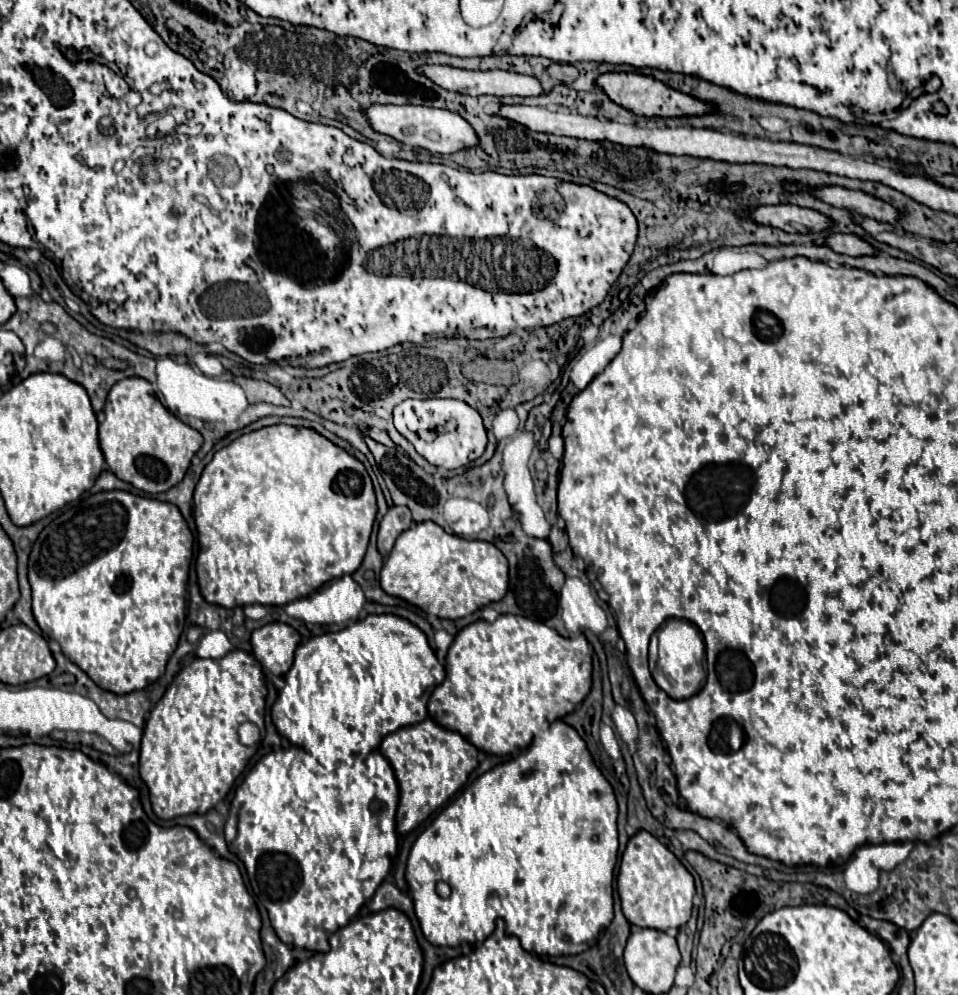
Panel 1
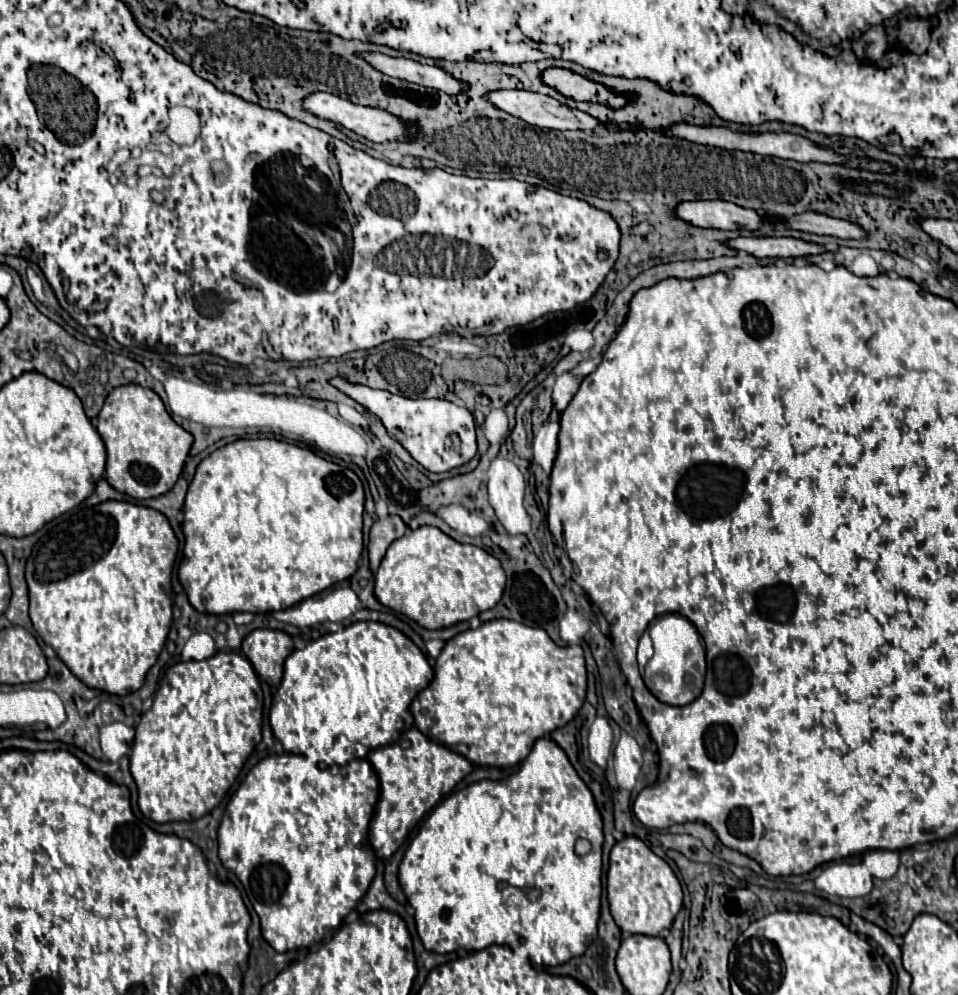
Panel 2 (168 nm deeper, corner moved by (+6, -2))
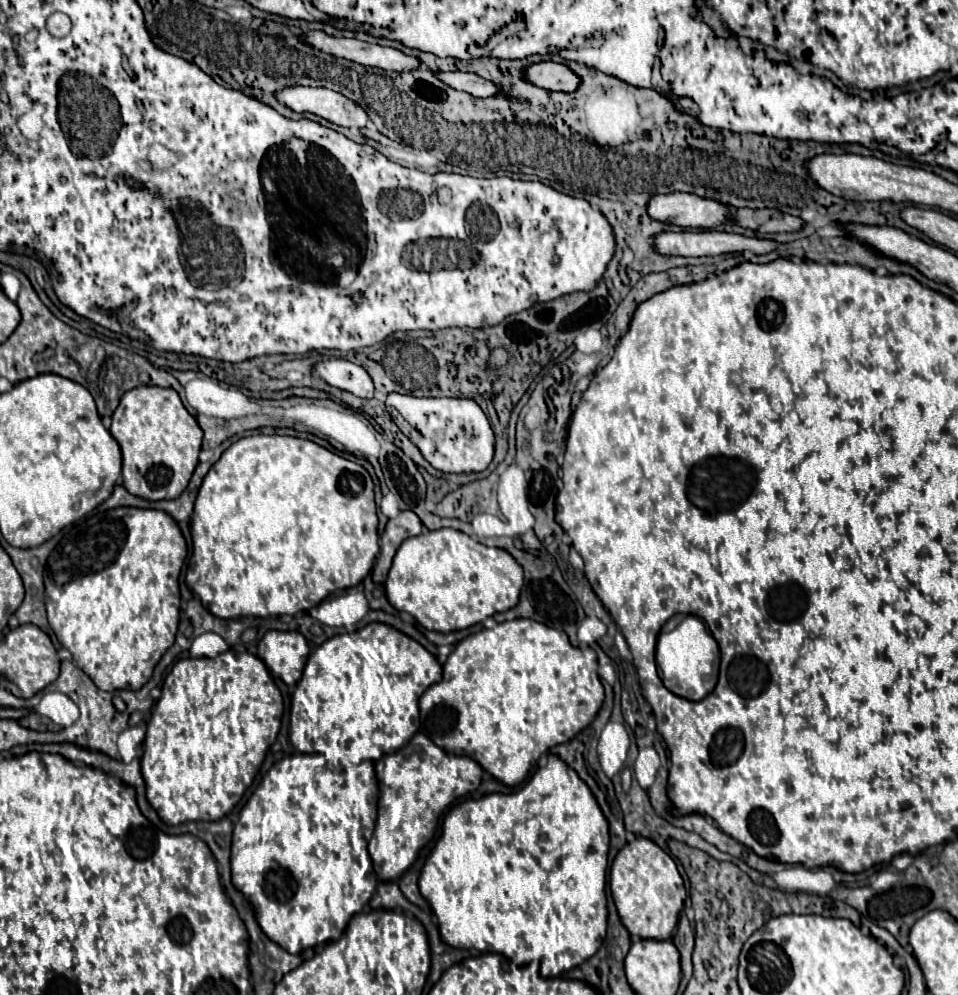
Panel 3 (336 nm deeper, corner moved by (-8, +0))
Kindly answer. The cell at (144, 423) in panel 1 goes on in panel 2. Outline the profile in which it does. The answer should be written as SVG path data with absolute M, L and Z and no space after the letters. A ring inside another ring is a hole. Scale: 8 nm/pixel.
M134 383L114 387L108 393L104 407L98 415L98 433L106 445L106 455L108 455L104 479L116 491L122 491L134 499L150 499L150 497L158 497L158 495L168 493L174 487L174 483L176 483L176 479L184 467L184 461L188 457L188 451L194 443L194 437L188 431L184 431L166 413L162 399L152 389L144 389L144 387L134 385Z

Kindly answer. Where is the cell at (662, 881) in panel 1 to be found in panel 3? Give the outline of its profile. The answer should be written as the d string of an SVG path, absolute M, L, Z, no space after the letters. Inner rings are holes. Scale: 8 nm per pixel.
M636 837L618 851L610 869L610 891L628 933L634 938L656 941L670 937L688 896L674 859L646 837Z

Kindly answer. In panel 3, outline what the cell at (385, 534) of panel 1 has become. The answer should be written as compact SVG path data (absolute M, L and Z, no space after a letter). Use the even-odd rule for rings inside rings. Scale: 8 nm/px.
M400 511L398 517L390 519L384 533L380 535L380 557L376 559L376 565L372 569L372 581L384 583L386 575L390 571L392 559L400 547L400 543L408 537L420 535L424 531L422 521L414 511Z

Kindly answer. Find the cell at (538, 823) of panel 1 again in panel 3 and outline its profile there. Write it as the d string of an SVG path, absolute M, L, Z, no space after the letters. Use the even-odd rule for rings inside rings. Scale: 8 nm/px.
M548 757L548 765L538 769L528 783L524 783L522 789L518 789L516 793L494 793L494 795L486 795L478 801L468 799L460 805L456 805L442 823L442 835L436 841L432 853L426 859L424 865L424 873L420 875L420 893L424 895L424 899L430 903L436 919L438 919L438 929L442 935L442 941L458 947L458 949L478 949L482 953L498 953L504 955L506 959L510 959L516 965L528 965L526 961L526 951L534 951L540 955L540 977L558 977L560 973L578 967L580 963L584 963L588 957L592 957L596 953L596 949L600 947L600 941L604 939L606 933L606 867L608 867L608 821L604 819L600 807L596 805L596 799L592 797L590 789L584 785L584 781L580 781L580 777L576 777L576 773L572 773L572 769L568 769L568 765L564 765L558 757Z

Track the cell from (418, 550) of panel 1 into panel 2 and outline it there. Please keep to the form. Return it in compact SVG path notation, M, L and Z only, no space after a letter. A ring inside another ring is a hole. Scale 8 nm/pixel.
M424 525L424 527L418 527L416 531L406 533L400 539L396 539L388 547L388 553L382 559L380 569L376 571L374 595L378 597L378 601L382 605L404 613L406 617L414 619L422 627L442 629L442 627L450 627L460 621L468 621L474 615L492 609L500 601L500 597L504 593L504 585L506 585L506 573L496 557L486 553L482 547L462 545L462 543L454 541L452 537L444 535L440 529Z

